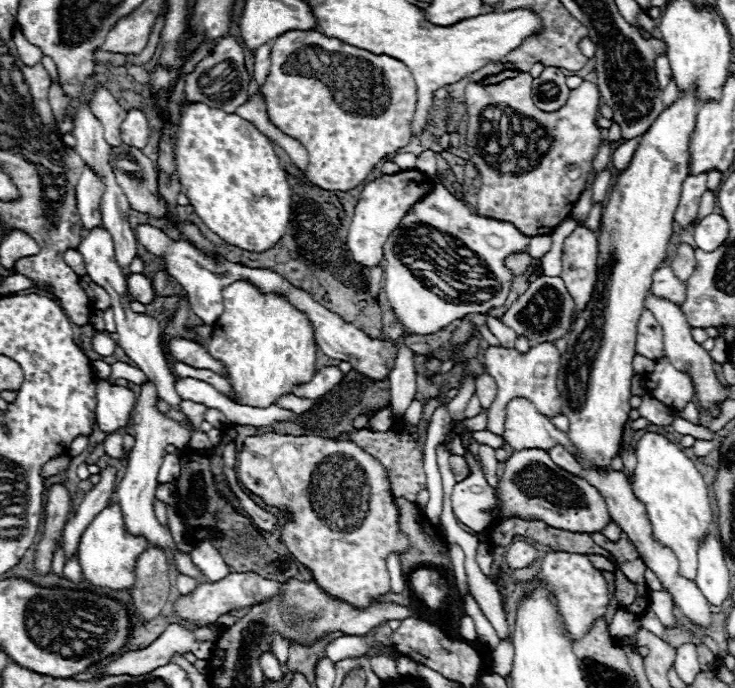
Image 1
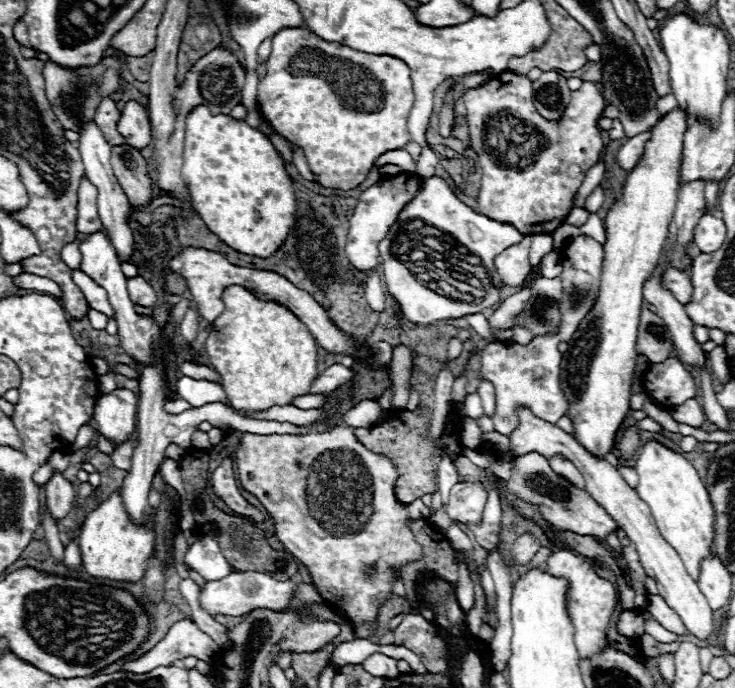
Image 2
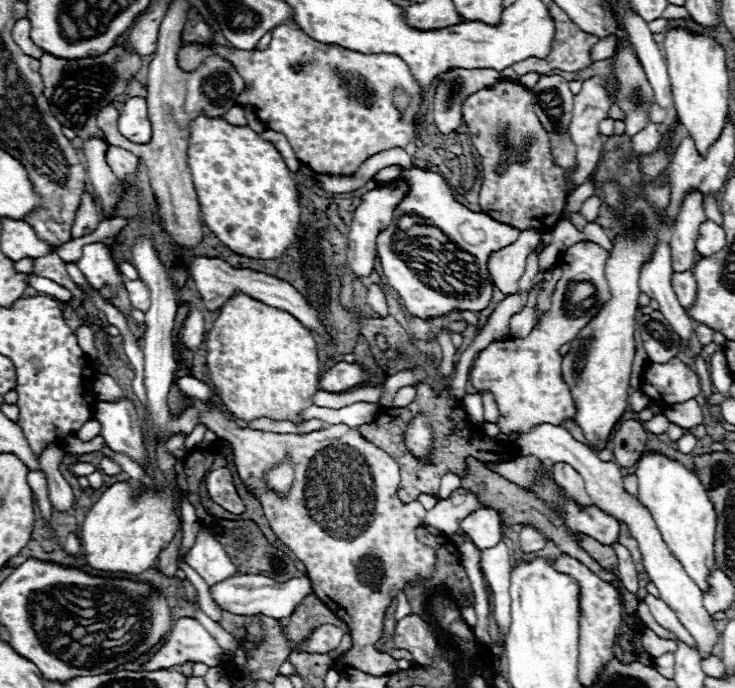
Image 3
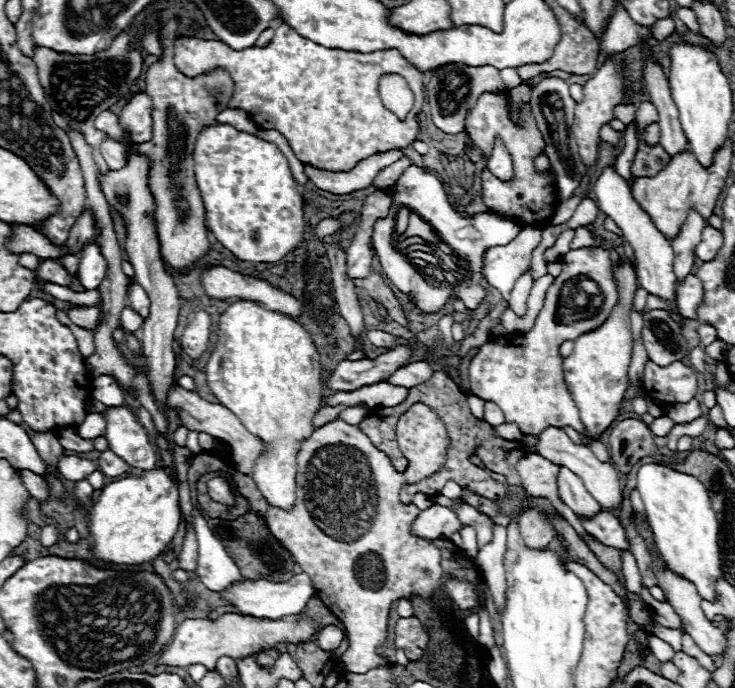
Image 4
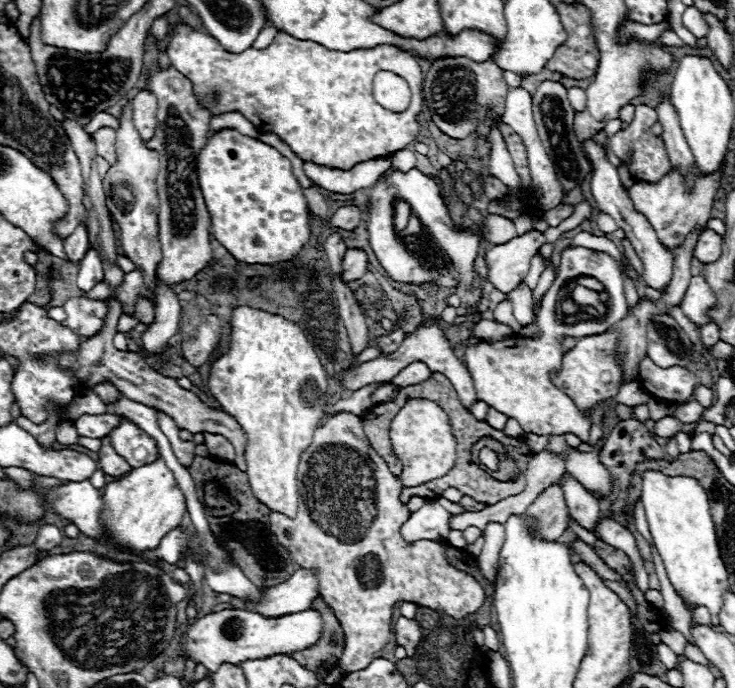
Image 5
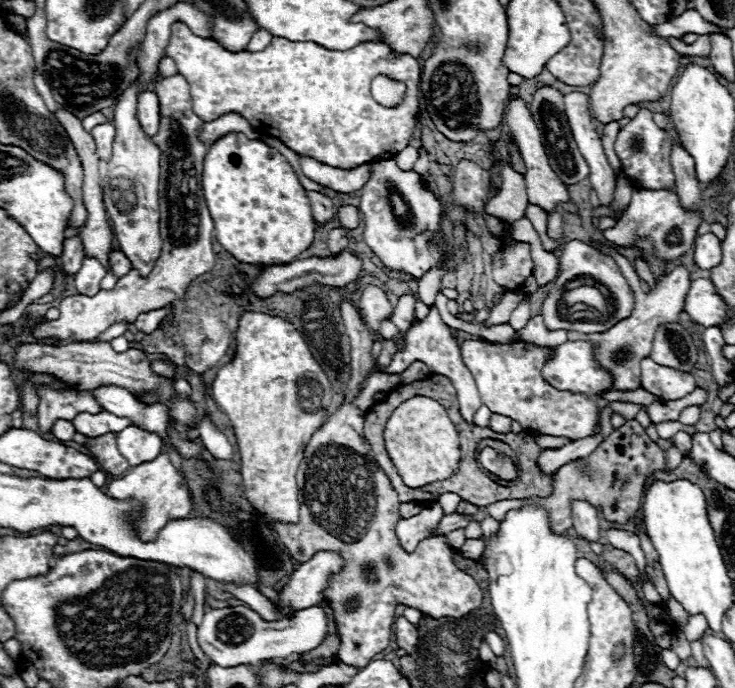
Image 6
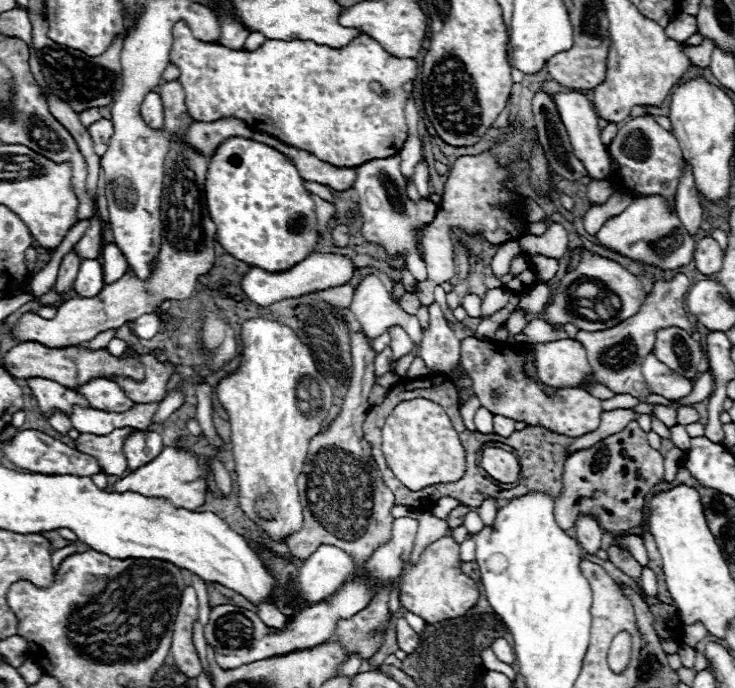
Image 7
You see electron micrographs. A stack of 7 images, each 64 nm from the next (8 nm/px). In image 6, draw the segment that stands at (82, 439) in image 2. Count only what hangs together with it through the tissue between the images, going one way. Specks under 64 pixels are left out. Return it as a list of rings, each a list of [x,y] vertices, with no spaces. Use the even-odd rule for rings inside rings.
[[[104,410],[100,414],[88,414],[88,412],[78,414],[74,418],[74,426],[76,426],[76,432],[92,438],[92,436],[108,434],[108,432],[120,432],[126,426],[132,426],[132,422],[128,418],[120,418]]]

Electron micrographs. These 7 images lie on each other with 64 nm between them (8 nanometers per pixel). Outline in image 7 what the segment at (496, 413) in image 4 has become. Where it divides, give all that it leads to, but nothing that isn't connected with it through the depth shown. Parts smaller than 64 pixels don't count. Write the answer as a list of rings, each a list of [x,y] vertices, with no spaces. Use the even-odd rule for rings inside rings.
[[[494,416],[494,432],[500,436],[510,436],[514,432],[514,420],[506,416]]]

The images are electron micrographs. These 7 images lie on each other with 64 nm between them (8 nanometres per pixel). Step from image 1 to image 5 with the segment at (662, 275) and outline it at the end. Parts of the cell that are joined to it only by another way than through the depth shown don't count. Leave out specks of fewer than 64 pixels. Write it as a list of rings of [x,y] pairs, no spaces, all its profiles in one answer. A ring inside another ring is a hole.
[[[692,276],[690,284],[684,292],[684,298],[680,302],[682,312],[694,322],[694,324],[708,324],[712,322],[706,312],[716,306],[716,296],[712,294],[710,286],[702,276]]]

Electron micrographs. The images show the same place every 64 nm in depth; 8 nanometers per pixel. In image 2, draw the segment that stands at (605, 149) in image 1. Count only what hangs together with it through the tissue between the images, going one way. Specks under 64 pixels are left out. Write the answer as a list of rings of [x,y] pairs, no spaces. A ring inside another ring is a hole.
[[[598,160],[598,162],[588,170],[588,176],[584,178],[584,184],[580,186],[580,190],[578,190],[576,198],[574,198],[574,208],[578,208],[578,206],[584,204],[584,200],[590,196],[590,192],[592,192],[592,190],[602,182],[604,172],[606,172],[604,160]]]

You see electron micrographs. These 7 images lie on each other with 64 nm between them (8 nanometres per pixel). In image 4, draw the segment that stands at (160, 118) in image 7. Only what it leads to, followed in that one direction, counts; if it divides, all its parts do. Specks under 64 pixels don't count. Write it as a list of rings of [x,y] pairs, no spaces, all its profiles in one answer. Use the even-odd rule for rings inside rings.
[[[136,94],[128,100],[120,114],[120,126],[130,134],[132,142],[148,142],[152,138],[152,102],[148,94]]]

